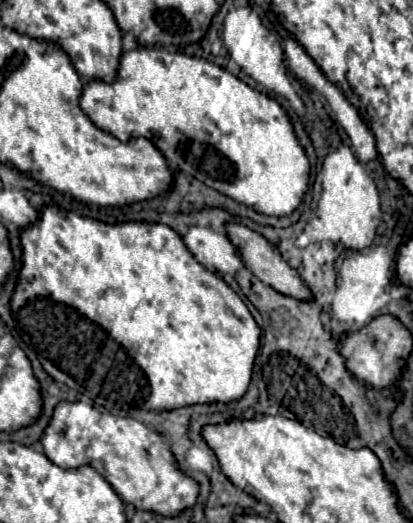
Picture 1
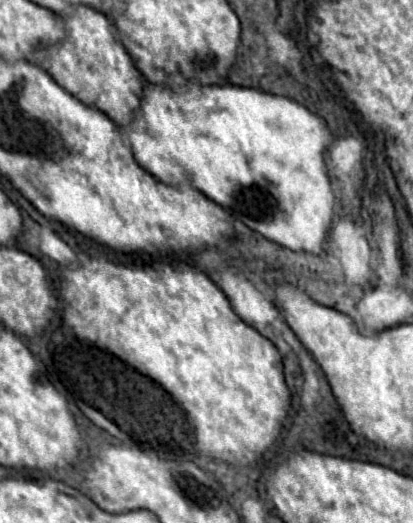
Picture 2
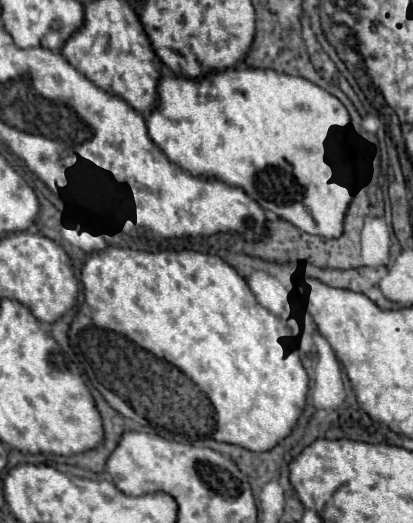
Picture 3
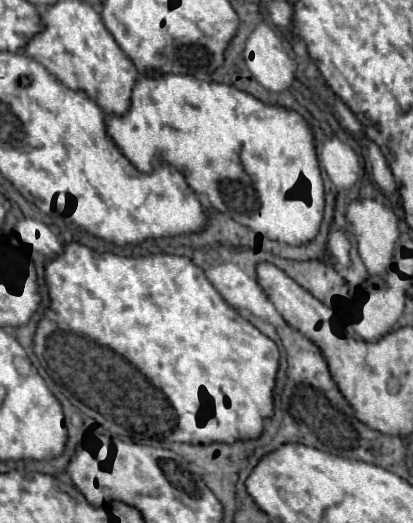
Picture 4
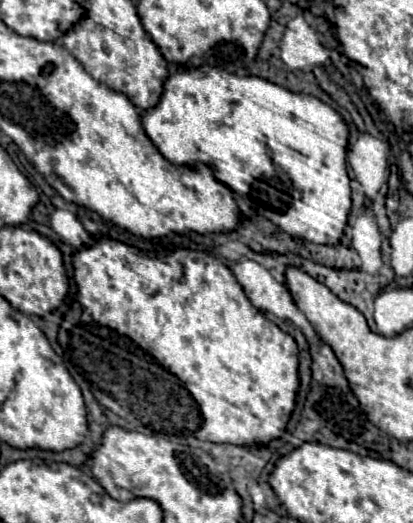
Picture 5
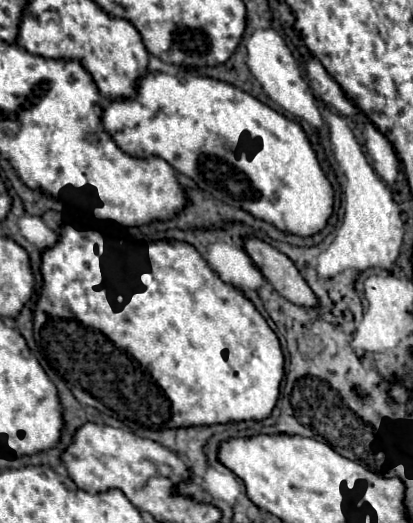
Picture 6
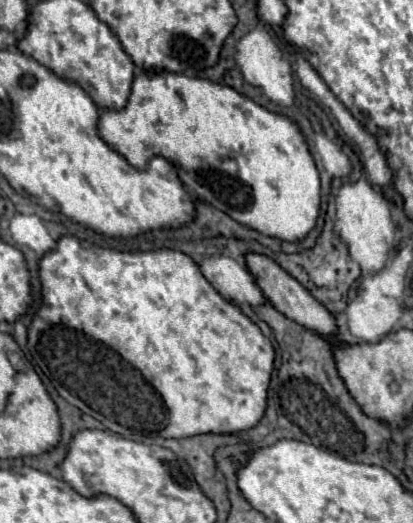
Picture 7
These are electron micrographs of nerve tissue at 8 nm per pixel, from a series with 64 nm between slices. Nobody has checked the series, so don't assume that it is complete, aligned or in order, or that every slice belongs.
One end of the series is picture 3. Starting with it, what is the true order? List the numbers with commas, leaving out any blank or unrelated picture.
3, 2, 5, 4, 7, 1, 6

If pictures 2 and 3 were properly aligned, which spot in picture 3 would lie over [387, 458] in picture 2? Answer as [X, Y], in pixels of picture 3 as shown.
[402, 439]

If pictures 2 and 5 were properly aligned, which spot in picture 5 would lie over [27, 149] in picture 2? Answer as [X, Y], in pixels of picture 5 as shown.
[52, 135]

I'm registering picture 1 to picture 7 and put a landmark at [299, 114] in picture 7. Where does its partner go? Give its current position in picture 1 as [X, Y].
[290, 93]

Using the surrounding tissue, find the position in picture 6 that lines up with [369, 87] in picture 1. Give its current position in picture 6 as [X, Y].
[397, 111]

